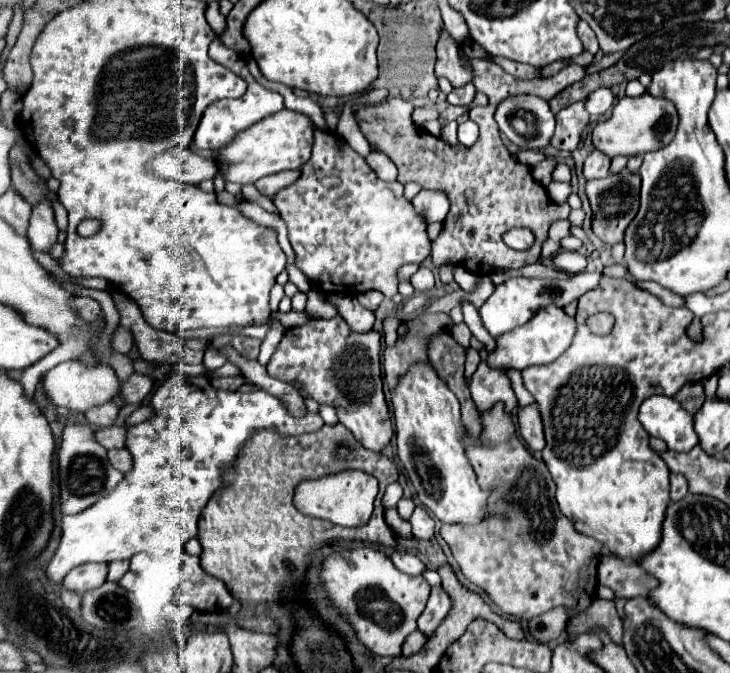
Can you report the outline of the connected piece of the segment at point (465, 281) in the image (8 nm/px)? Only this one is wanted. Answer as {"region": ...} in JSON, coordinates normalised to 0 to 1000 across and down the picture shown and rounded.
{"region":[[[622,395],[622,419],[633,428],[633,431],[649,431],[652,425],[652,413],[647,404],[641,404],[638,398],[630,398],[630,395]]]}

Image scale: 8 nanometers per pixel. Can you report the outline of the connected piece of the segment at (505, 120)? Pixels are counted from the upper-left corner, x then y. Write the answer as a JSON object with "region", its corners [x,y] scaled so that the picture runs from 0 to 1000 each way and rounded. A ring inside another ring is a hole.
{"region":[[[715,140],[696,143],[682,155],[679,184],[710,220],[737,223],[753,214],[762,181],[748,149]]]}

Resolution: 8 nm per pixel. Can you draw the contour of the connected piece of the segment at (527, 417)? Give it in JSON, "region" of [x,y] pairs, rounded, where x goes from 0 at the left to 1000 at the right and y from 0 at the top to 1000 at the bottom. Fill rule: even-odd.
{"region":[[[723,600],[710,606],[710,630],[712,630],[712,645],[721,657],[721,663],[732,672],[740,672],[745,666],[745,642],[742,642],[742,624],[734,600]]]}

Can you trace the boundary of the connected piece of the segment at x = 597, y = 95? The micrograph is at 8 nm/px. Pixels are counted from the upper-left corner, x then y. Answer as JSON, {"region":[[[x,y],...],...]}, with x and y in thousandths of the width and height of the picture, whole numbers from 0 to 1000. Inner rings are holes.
{"region":[[[819,131],[803,146],[803,163],[808,172],[819,175],[827,172],[838,158],[838,137],[836,131]]]}

